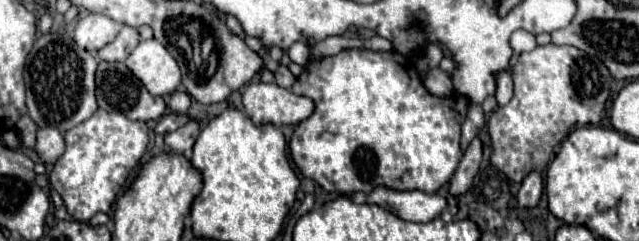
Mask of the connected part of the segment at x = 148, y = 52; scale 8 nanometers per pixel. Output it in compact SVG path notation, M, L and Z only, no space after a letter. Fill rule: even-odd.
M155 38L141 40L125 64L139 80L155 82L157 92L175 92L181 84L181 74L175 58Z

